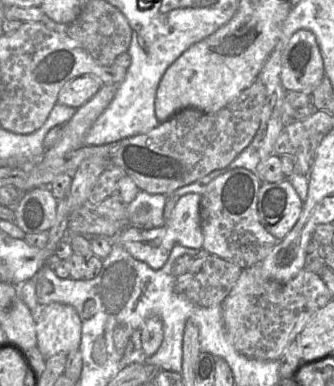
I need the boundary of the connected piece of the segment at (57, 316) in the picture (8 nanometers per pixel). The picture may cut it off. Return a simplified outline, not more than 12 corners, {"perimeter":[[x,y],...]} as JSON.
{"perimeter":[[52,302],[36,319],[37,347],[49,358],[79,350],[82,323]]}

